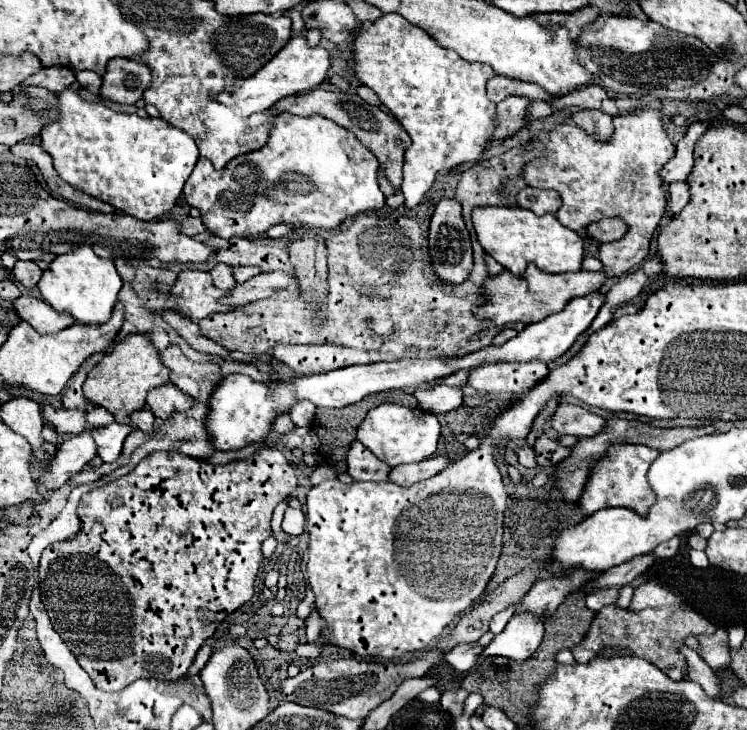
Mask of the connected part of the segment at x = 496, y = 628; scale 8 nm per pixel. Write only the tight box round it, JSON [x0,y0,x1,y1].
[490,605,516,635]

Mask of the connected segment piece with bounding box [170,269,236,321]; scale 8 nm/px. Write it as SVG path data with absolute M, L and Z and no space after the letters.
M192 269L182 271L176 277L174 285L170 287L170 293L178 297L180 311L194 321L204 319L212 313L226 313L230 309L236 309L220 303L224 291L216 289L210 273L204 271L192 271Z

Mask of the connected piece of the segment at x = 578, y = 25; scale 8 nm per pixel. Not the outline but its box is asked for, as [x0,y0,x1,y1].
[532,7,598,37]

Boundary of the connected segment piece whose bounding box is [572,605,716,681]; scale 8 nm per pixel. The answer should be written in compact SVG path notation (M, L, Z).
M608 605L596 613L596 619L592 621L590 631L586 633L582 643L578 643L572 649L572 653L578 663L586 663L586 661L592 661L606 647L622 647L632 651L636 657L650 661L670 679L680 681L686 677L686 665L684 665L684 657L676 651L676 647L684 645L682 639L686 635L708 635L714 631L716 627L706 617L702 617L700 613L696 613L686 605L664 607L664 609L644 609L644 611L628 611L616 605Z

